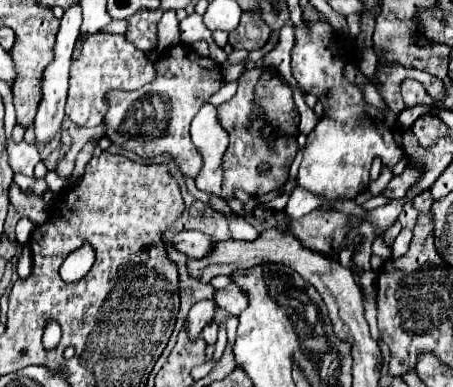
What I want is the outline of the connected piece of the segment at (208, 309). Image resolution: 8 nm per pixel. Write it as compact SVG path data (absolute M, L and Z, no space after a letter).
M208 298L208 300L200 300L192 306L190 314L188 314L188 334L190 334L190 340L194 340L196 336L200 336L202 328L216 318L218 314L218 306L214 306L214 298Z

